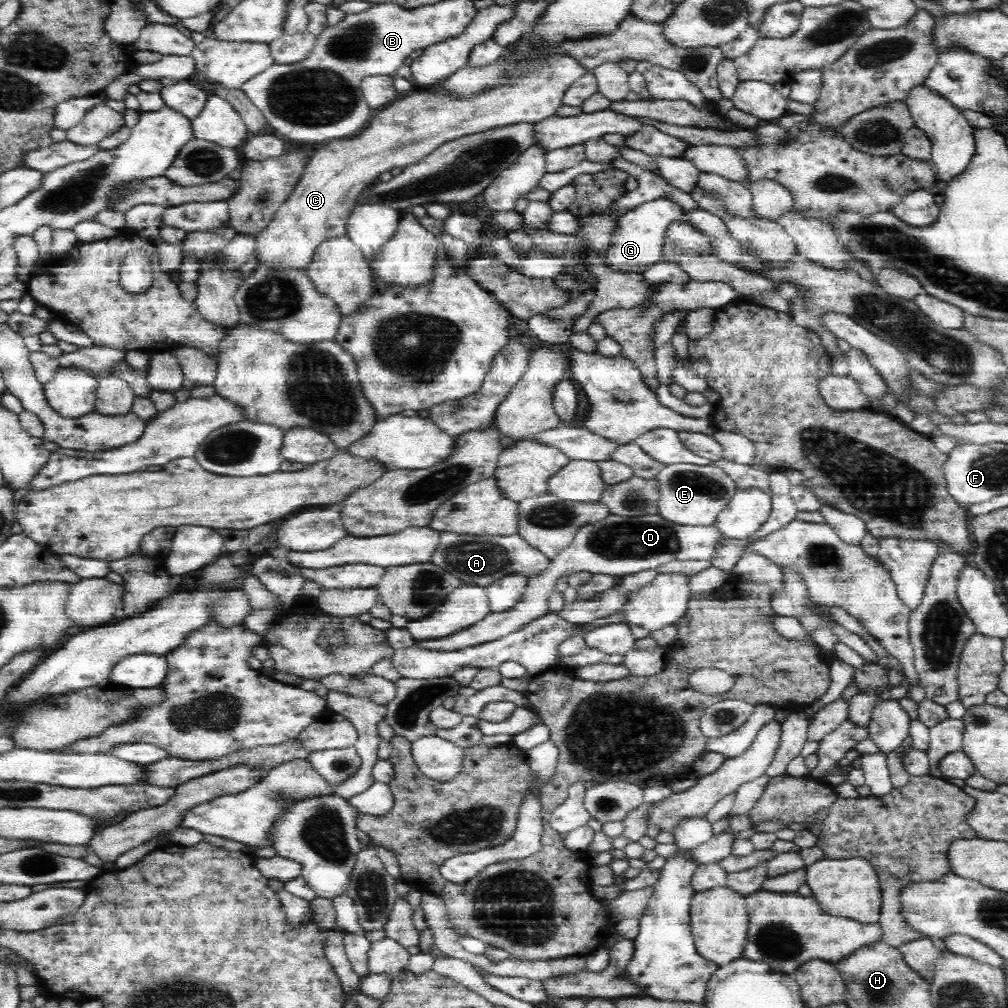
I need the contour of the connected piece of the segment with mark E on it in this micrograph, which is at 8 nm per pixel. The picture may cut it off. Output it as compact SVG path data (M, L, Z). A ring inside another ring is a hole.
M712 462L711 465L667 464L656 477L661 492L659 515L678 524L712 525L718 513L728 506L739 489L734 479L717 462Z

